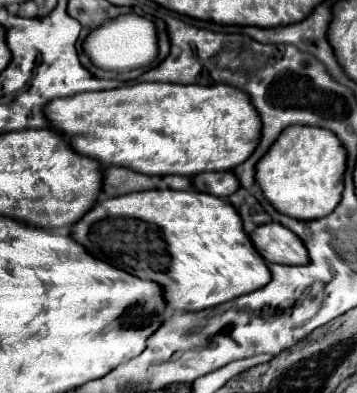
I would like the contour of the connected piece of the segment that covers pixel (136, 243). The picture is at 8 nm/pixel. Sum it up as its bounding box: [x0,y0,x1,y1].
[69,190,271,310]

